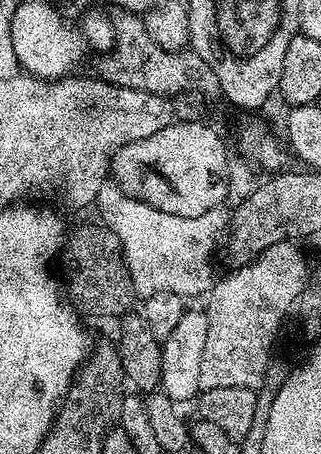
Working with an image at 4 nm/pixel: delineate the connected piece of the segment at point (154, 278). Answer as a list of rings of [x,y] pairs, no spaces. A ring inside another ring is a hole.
[[[114,179],[104,180],[95,196],[94,208],[99,209],[98,220],[121,239],[125,263],[140,298],[157,295],[159,291],[169,291],[185,299],[210,294],[217,277],[215,252],[218,249],[220,252],[229,233],[226,208],[210,209],[196,217],[169,215],[157,211],[157,207],[149,207],[149,203],[133,199]]]

